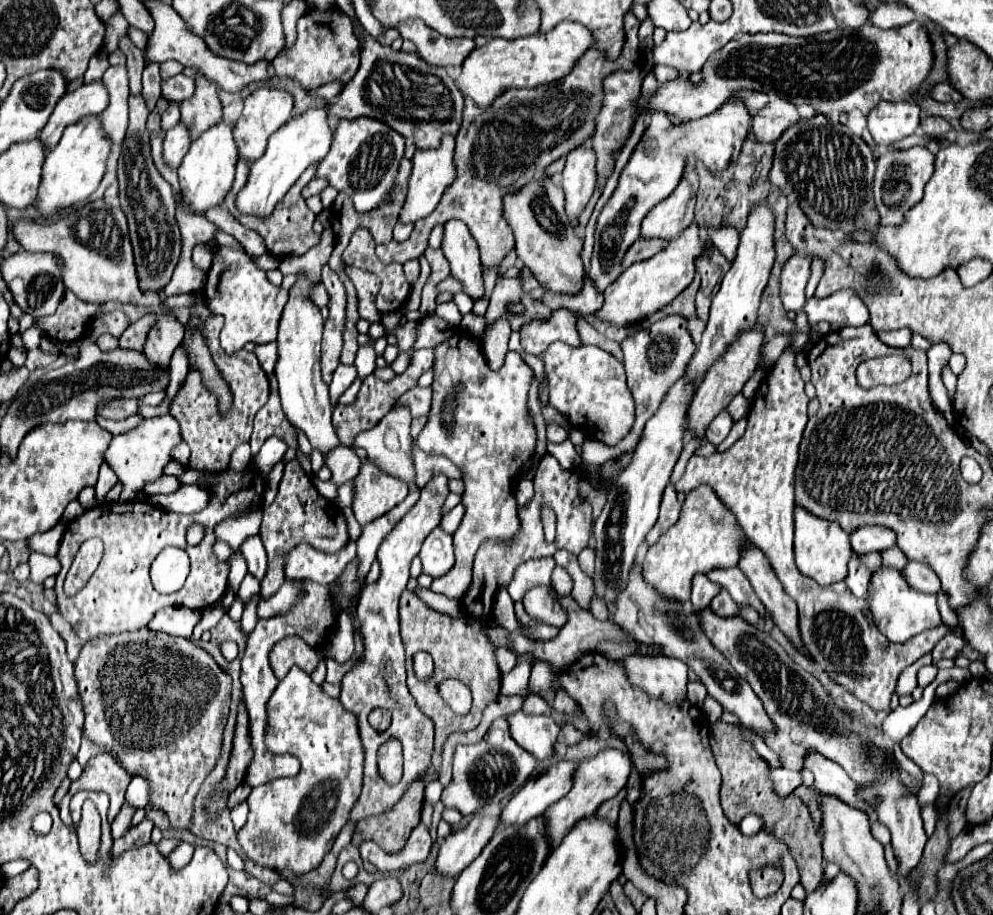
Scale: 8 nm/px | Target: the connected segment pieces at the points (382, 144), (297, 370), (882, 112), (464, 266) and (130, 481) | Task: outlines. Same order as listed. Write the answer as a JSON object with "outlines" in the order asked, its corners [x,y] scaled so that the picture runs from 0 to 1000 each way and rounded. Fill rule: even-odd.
{"outlines":[[[[363,128],[356,132],[344,130],[336,143],[336,156],[332,167],[320,180],[320,193],[332,198],[332,202],[348,211],[356,220],[361,233],[377,231],[385,222],[393,220],[397,196],[407,172],[407,150],[395,143],[389,134]]],[[[300,303],[300,309],[292,316],[292,327],[286,338],[286,346],[282,349],[280,362],[280,392],[276,401],[276,410],[280,414],[280,425],[284,434],[284,445],[290,460],[308,473],[314,491],[328,497],[330,493],[342,486],[340,475],[334,467],[334,443],[330,434],[330,421],[322,412],[322,373],[324,373],[324,355],[326,349],[322,338],[308,325],[312,314],[316,314],[310,305]]],[[[888,110],[874,126],[874,143],[884,158],[898,158],[922,143],[926,134],[926,117],[912,110]]],[[[451,242],[447,246],[445,274],[455,292],[455,303],[465,311],[465,320],[469,320],[475,329],[483,329],[487,325],[483,277],[465,242]]],[[[157,454],[157,456],[145,458],[139,467],[127,471],[127,473],[115,475],[109,491],[105,493],[103,502],[105,502],[105,506],[109,506],[113,510],[119,526],[123,528],[121,548],[133,548],[135,541],[145,532],[145,528],[163,521],[163,513],[171,504],[171,493],[181,482],[183,482],[183,478],[181,478],[179,460],[173,458],[171,454]]]]}

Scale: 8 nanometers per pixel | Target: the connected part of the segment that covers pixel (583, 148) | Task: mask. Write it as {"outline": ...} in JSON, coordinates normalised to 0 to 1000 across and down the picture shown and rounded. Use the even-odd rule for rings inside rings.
{"outline":[[[588,156],[576,163],[570,172],[566,187],[566,207],[570,213],[572,237],[582,237],[594,220],[600,202],[600,169],[598,163]]]}

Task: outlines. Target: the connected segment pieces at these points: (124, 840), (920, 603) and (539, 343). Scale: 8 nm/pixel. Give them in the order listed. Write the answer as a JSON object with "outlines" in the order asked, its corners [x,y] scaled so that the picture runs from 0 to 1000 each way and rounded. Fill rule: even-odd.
{"outlines":[[[[145,893],[139,904],[133,904],[127,913],[123,913],[121,917],[115,919],[113,934],[123,934],[123,930],[129,930],[131,926],[141,926],[141,923],[151,921],[153,906],[155,906],[155,899],[149,893]]],[[[888,620],[886,624],[880,626],[874,659],[876,659],[876,668],[880,672],[882,685],[898,703],[910,703],[910,701],[918,698],[920,694],[924,694],[937,685],[945,685],[945,681],[949,681],[943,650],[935,650],[935,648],[926,648],[926,646],[918,644],[912,637],[912,631],[898,620]]],[[[572,338],[558,340],[552,351],[536,351],[526,360],[524,370],[526,379],[540,390],[546,390],[546,384],[550,384],[550,379],[558,373],[566,373],[576,379],[586,377],[580,362],[580,344]]]]}

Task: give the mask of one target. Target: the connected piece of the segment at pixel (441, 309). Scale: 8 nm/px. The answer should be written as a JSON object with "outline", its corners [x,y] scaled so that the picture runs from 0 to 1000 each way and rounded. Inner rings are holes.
{"outline":[[[457,329],[443,331],[443,333],[439,336],[439,344],[441,344],[441,346],[445,346],[445,349],[449,349],[451,353],[463,353],[463,351],[465,351],[463,340],[461,340],[461,336],[459,336],[459,331],[457,331]]]}

